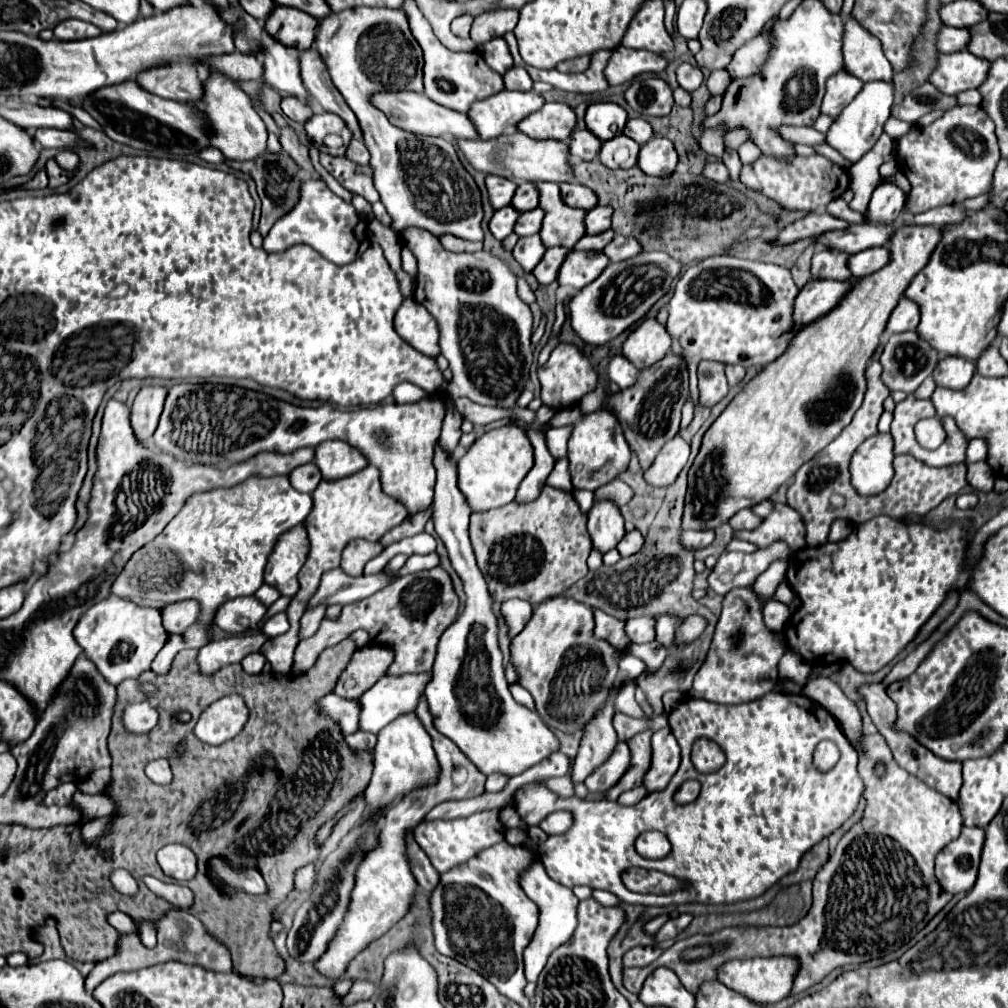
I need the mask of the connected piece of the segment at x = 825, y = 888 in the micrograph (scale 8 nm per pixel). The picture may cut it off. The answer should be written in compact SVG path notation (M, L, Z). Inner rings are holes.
M863 735L859 739L859 745L855 748L859 755L858 773L865 789L863 798L867 799L865 813L859 823L855 823L837 843L837 849L831 853L827 863L817 871L813 879L813 907L807 917L803 917L799 923L791 927L725 927L721 931L715 931L711 935L691 935L687 939L675 941L659 959L655 959L651 965L645 967L633 967L623 969L623 985L627 991L639 995L643 981L649 973L657 967L669 967L677 973L683 987L695 995L699 987L705 981L717 979L717 969L733 959L753 959L753 957L777 957L777 955L791 955L799 961L799 973L793 979L791 995L807 991L809 987L817 985L821 979L825 979L833 969L845 967L845 965L859 965L875 957L883 957L901 945L905 945L917 931L921 931L929 919L939 913L949 901L951 893L943 893L939 887L939 881L935 879L935 855L953 839L959 837L963 819L961 813L957 813L957 803L953 803L949 797L941 795L939 791L931 789L923 781L919 781L915 775L907 775L905 769L901 769L889 751L889 745L885 743L883 735ZM877 761L885 761L887 773L883 779L877 779L873 775L873 765ZM701 943L725 943L725 951L715 953L707 965L675 965L675 957L681 955L681 949L687 949L691 945Z

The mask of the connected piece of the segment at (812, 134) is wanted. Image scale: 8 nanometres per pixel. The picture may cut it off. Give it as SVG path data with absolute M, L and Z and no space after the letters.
M779 127L779 133L785 139L791 139L793 143L803 143L803 145L817 145L825 141L825 133L817 133L811 127Z

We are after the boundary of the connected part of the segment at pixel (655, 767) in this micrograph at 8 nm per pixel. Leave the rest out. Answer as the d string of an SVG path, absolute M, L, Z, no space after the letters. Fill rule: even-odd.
M669 727L653 733L651 745L651 767L645 775L645 789L661 791L663 787L667 787L667 783L679 769L679 761L681 761L679 745Z

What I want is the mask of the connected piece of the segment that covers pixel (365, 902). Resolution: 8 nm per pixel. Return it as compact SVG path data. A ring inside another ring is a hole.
M425 697L417 705L415 715L417 715L417 719L423 723L423 727L427 729L427 733L433 739L433 749L435 749L439 765L441 765L441 775L439 775L437 785L431 785L431 787L415 791L413 795L409 795L403 801L399 801L399 805L395 805L387 813L385 823L383 823L381 833L379 833L379 847L375 847L375 851L369 851L365 855L365 859L361 861L361 865L357 867L355 887L353 887L353 893L351 893L351 905L349 905L349 911L345 915L345 921L341 923L341 927L339 927L335 939L329 943L327 951L317 961L317 969L329 979L341 977L345 967L347 967L347 963L361 949L365 949L379 935L387 933L409 911L409 907L411 907L411 903L415 899L415 893L417 893L417 881L415 881L415 877L411 873L411 863L409 863L409 857L407 857L407 835L413 833L413 829L425 819L425 815L437 803L443 803L443 797L467 799L467 797L481 795L485 791L483 789L485 775L479 769L475 769L465 755L461 755L459 747L455 747L455 743L451 743L451 739L447 739L445 735L441 735L433 727L433 719L431 719L431 713L427 709L427 699ZM457 767L465 767L467 769L467 779L461 785L455 785L453 777L451 777L453 769L457 769Z

